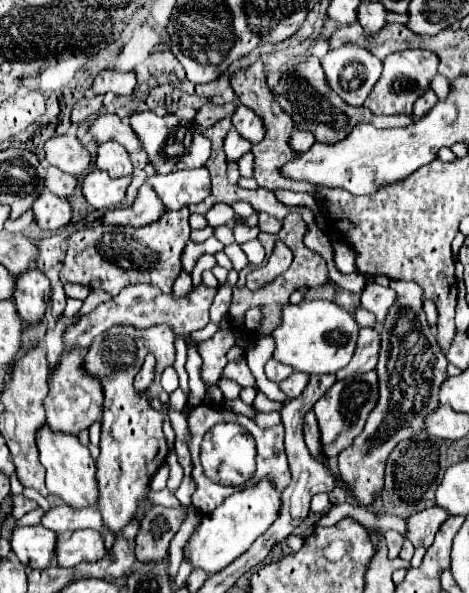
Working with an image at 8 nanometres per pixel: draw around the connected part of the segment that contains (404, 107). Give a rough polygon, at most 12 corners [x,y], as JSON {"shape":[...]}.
{"shape":[[429,50],[383,60],[365,100],[373,114],[411,114],[437,74]]}

